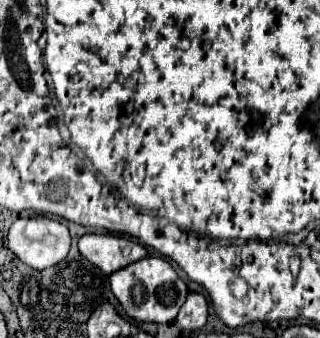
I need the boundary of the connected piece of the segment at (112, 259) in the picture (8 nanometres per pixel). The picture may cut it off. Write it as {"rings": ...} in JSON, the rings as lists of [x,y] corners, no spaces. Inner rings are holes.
{"rings":[[[85,234],[79,238],[79,252],[107,276],[147,256],[147,250],[139,242],[115,234]],[[125,246],[131,248],[129,256],[121,254]]]}

